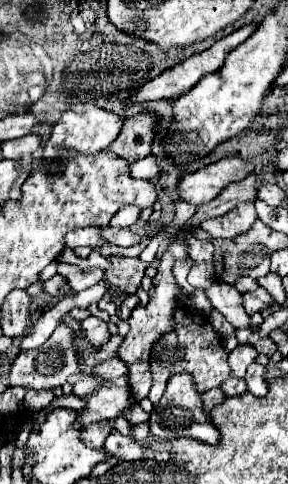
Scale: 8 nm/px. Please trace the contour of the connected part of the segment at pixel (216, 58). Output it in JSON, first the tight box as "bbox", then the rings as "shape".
{"bbox":[136,24,256,102],"shape":[[[246,24],[246,26],[238,28],[238,30],[234,30],[232,34],[228,34],[228,36],[224,36],[224,38],[220,38],[212,48],[208,48],[208,50],[204,50],[204,52],[200,52],[200,54],[190,56],[188,60],[184,60],[184,62],[176,64],[174,68],[166,68],[160,76],[156,76],[154,80],[146,82],[146,84],[136,92],[136,102],[156,100],[156,98],[182,96],[182,94],[184,94],[184,92],[188,92],[194,84],[198,84],[206,74],[212,74],[212,72],[220,70],[220,68],[222,68],[222,64],[224,64],[224,58],[228,56],[228,52],[232,52],[238,44],[242,44],[242,42],[244,42],[244,40],[246,40],[254,30],[256,30],[256,24]]]}

